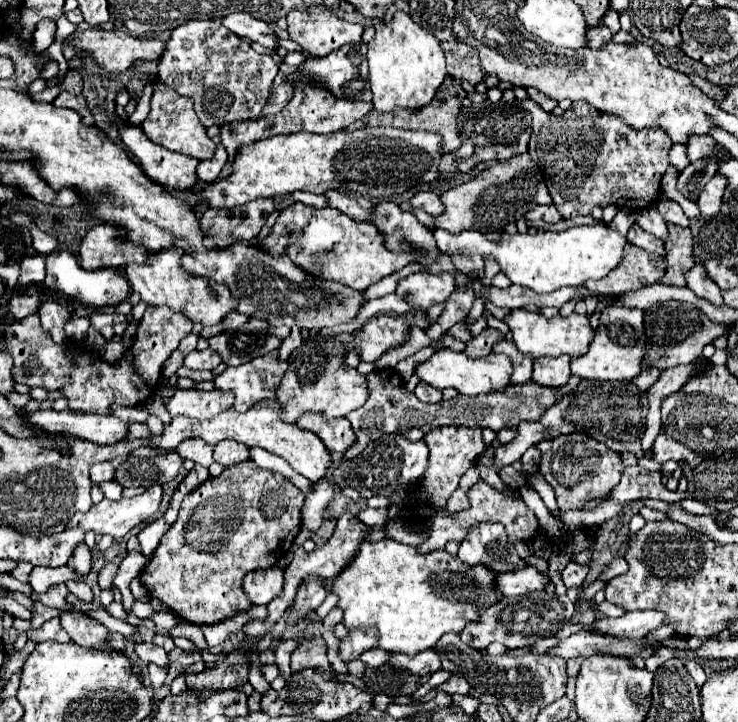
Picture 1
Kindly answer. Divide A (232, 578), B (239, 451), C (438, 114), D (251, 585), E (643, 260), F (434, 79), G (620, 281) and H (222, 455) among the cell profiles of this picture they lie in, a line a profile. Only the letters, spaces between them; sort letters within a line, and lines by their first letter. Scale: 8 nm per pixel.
A
B H
C
D
E G
F

